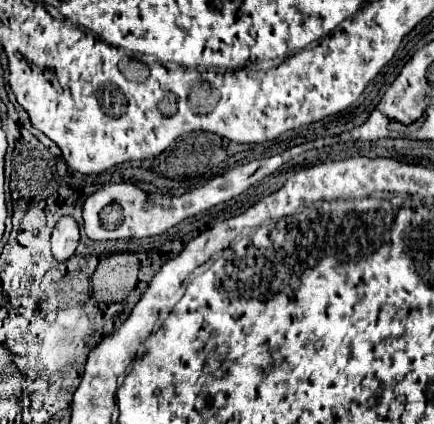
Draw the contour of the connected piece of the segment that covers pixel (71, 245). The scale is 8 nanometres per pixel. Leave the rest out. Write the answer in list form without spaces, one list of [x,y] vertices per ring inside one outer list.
[[[62,216],[52,232],[52,254],[58,262],[66,262],[80,240],[80,232],[78,232],[78,222],[72,216]]]

